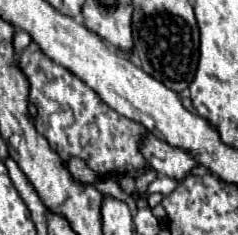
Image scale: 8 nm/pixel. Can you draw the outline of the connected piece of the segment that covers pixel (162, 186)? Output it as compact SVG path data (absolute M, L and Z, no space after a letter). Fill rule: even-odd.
M157 177L146 191L146 198L153 193L169 195L177 186L179 181L169 177Z

